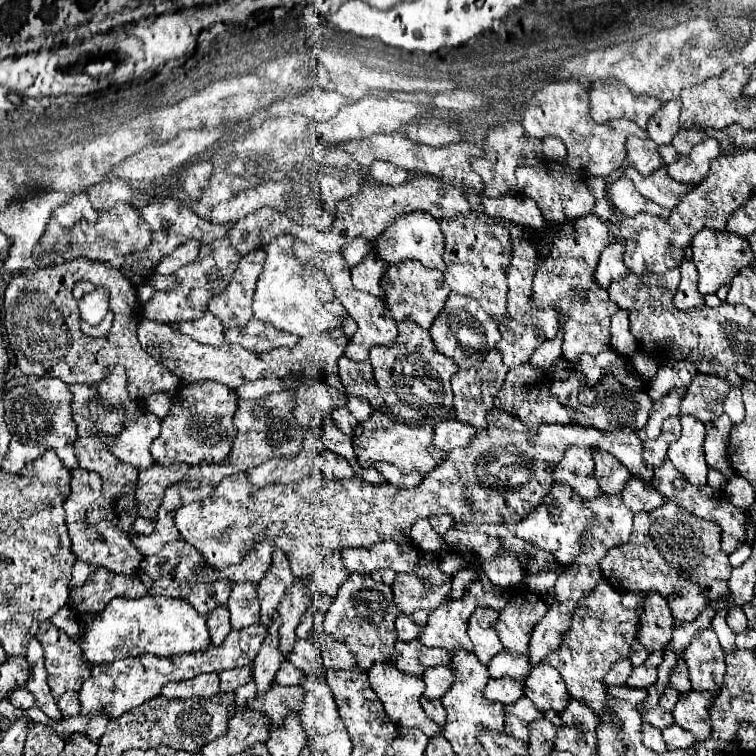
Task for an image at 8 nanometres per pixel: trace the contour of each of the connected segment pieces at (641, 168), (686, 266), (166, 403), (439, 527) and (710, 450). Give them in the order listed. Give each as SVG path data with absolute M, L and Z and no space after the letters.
M627 138L627 162L637 168L641 176L649 176L653 170L665 166L663 158L657 152L657 146L649 138Z
M683 258L679 268L681 268L681 282L679 282L677 294L673 298L675 306L679 310L691 310L697 306L705 306L705 296L697 290L697 270L695 270L693 262Z
M155 392L155 394L151 394L149 398L145 398L145 404L147 404L147 410L149 410L149 412L153 412L159 420L163 420L163 418L169 414L171 398L169 398L169 394L165 394L165 392Z
M431 516L429 518L429 522L431 522L431 526L435 528L435 532L437 534L445 534L445 530L449 530L449 526L453 526L455 522L453 522L453 518L451 516Z
M721 414L721 420L707 422L707 436L705 436L705 442L703 442L707 464L711 468L719 470L721 474L725 474L727 478L735 476L735 472L731 470L729 452L727 452L731 426L733 426L733 422L731 422L731 418L727 414Z

